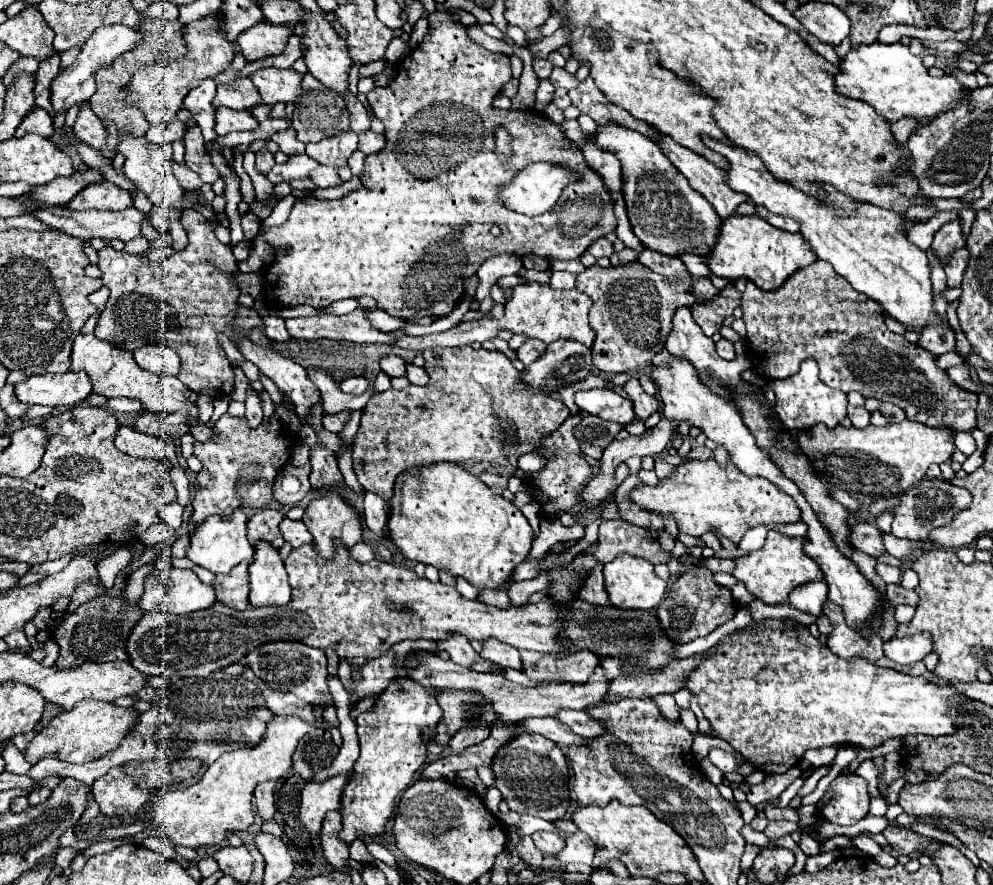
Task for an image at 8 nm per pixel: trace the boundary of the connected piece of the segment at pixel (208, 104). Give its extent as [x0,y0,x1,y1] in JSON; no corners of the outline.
[184,78,216,148]

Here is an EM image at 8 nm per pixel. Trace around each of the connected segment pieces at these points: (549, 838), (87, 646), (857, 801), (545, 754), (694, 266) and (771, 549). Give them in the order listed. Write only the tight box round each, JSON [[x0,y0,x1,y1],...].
[[532,832,564,856],[52,594,144,668],[816,772,868,826],[492,734,568,820],[679,253,713,277],[732,530,822,604]]

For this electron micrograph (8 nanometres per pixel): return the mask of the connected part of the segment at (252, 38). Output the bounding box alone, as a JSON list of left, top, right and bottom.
[238,22,294,60]

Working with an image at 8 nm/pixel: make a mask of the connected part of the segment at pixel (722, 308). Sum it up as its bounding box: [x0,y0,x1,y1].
[690,282,740,336]

